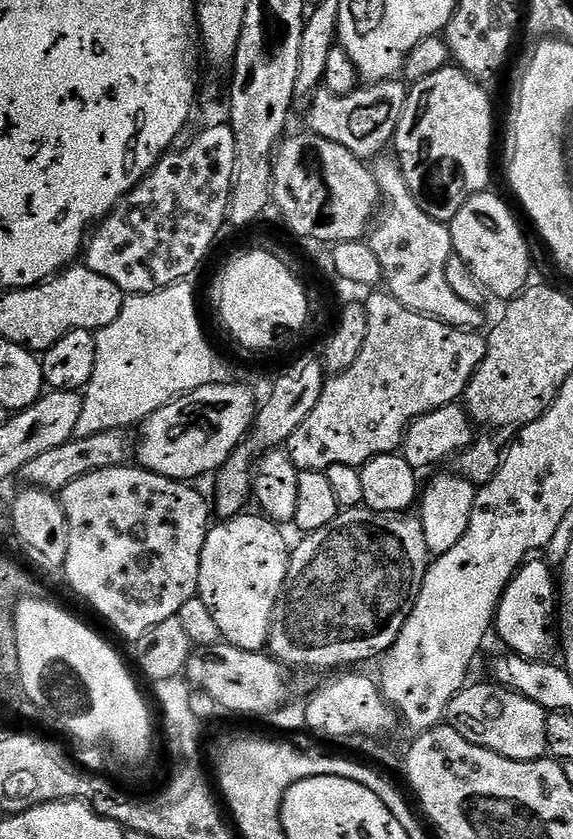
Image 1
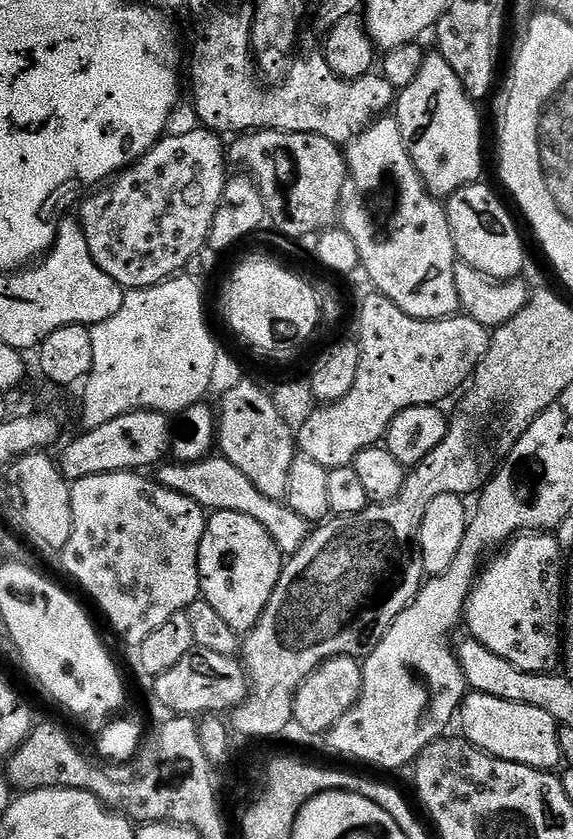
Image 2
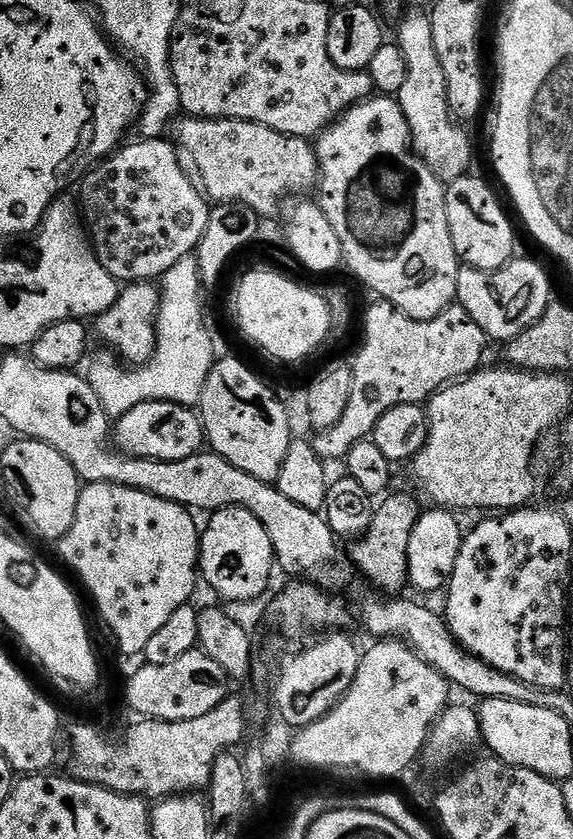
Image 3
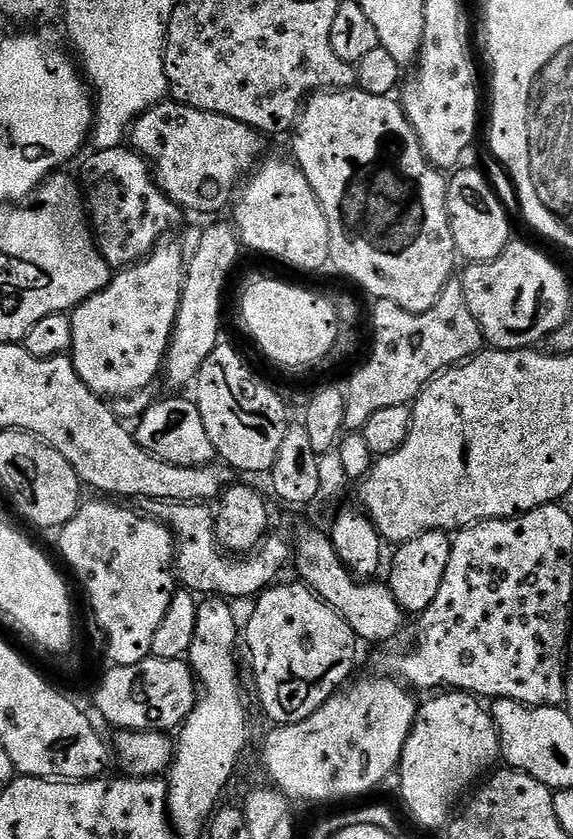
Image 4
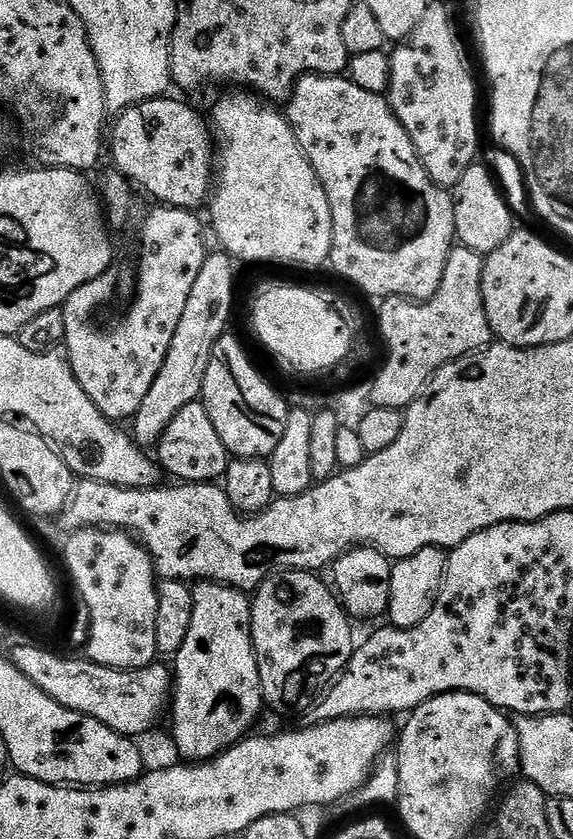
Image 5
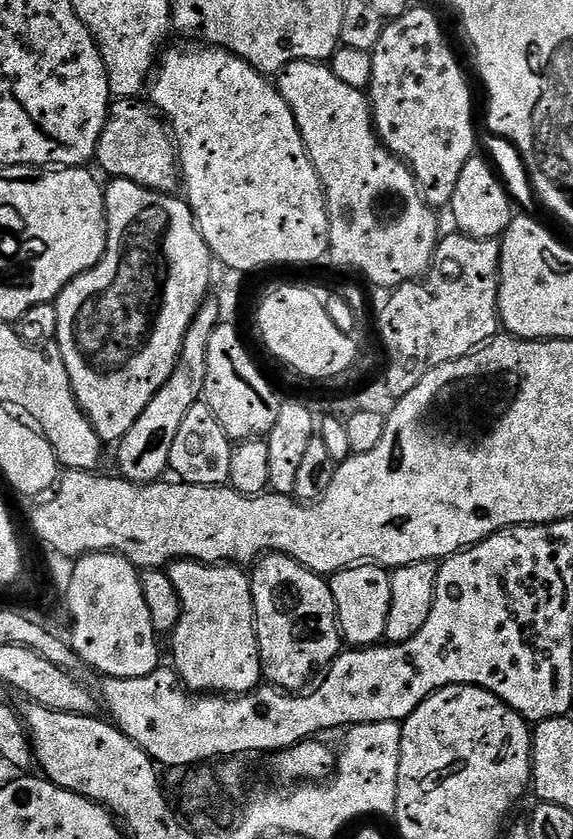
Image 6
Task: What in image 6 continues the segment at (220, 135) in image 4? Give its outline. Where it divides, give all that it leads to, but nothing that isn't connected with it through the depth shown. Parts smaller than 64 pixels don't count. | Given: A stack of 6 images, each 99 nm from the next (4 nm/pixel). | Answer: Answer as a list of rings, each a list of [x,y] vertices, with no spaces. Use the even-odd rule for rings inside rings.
[[[120,98],[109,107],[108,121],[98,138],[95,163],[100,163],[101,170],[112,180],[129,180],[138,186],[149,188],[151,192],[175,193],[182,184],[182,165],[170,135],[169,125],[151,107],[143,108],[142,105],[136,103],[140,102],[132,98]]]

